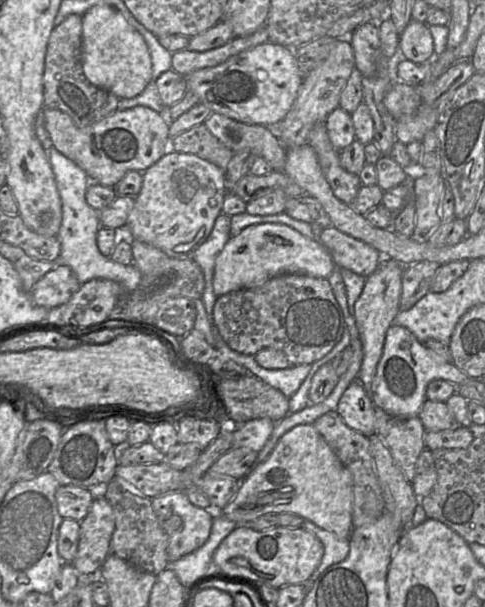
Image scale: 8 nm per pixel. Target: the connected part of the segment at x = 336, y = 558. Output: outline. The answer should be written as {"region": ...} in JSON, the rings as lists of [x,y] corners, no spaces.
{"region":[[[304,520],[301,527],[313,533],[324,546],[324,555],[319,566],[312,574],[309,582],[303,584],[308,590],[310,584],[314,583],[327,568],[340,563],[347,558],[350,551],[350,543],[349,539],[339,538],[334,533],[322,529],[309,520]]]}

